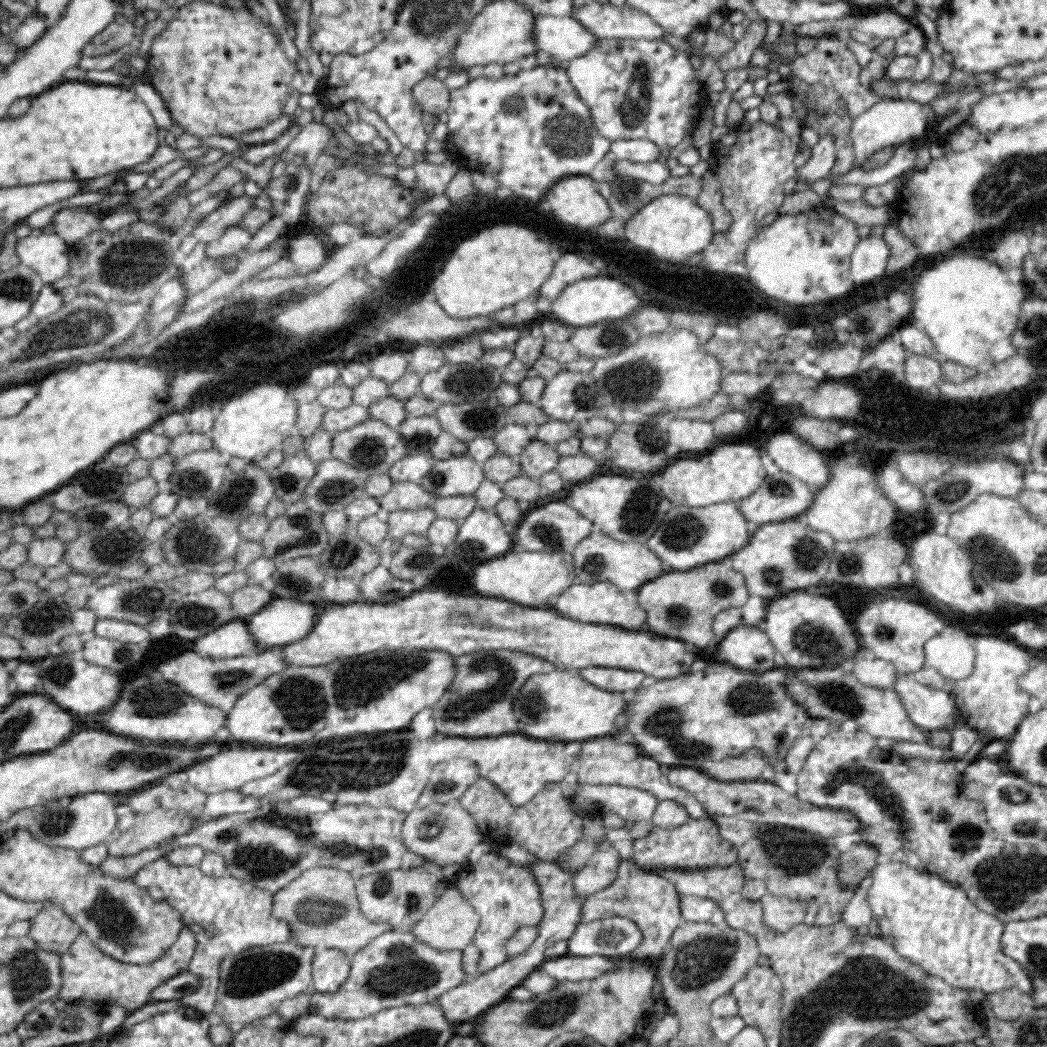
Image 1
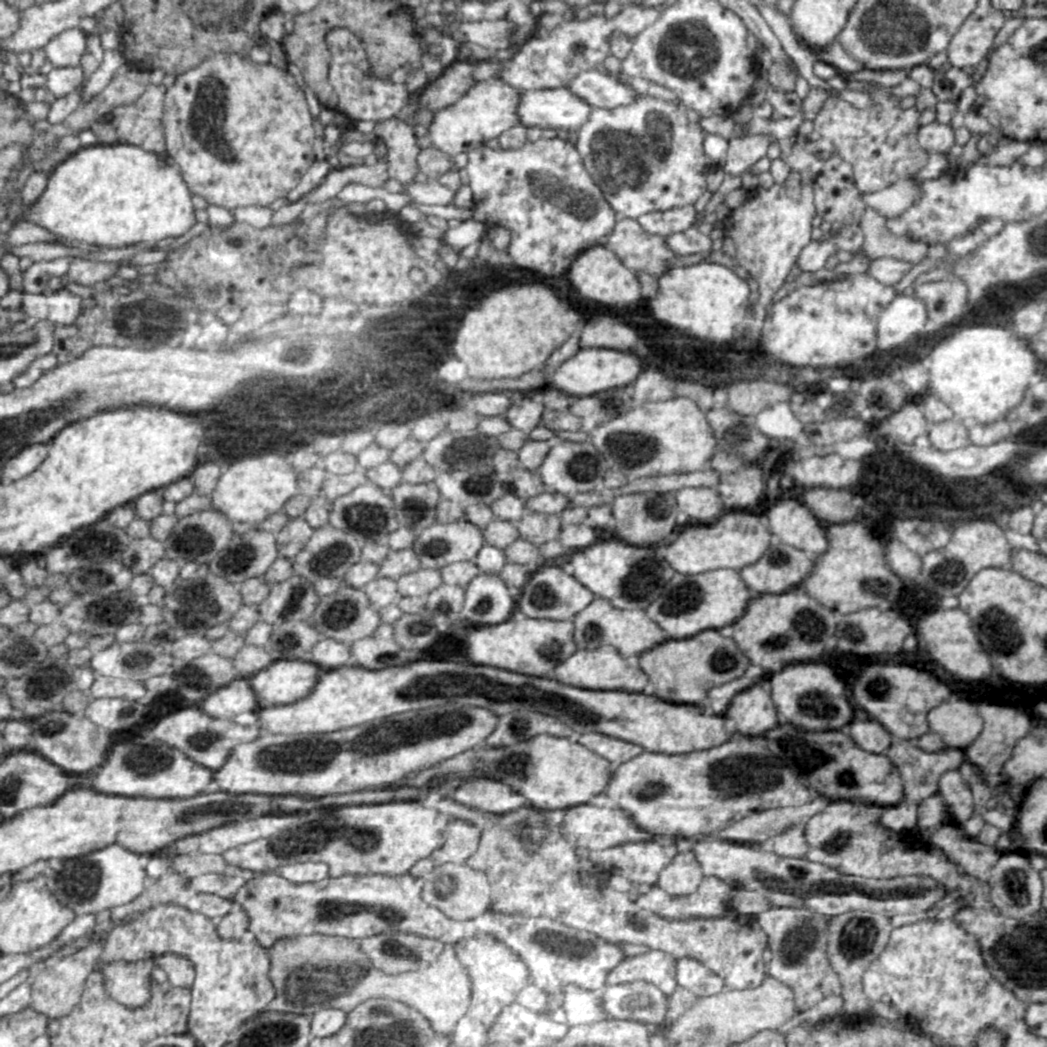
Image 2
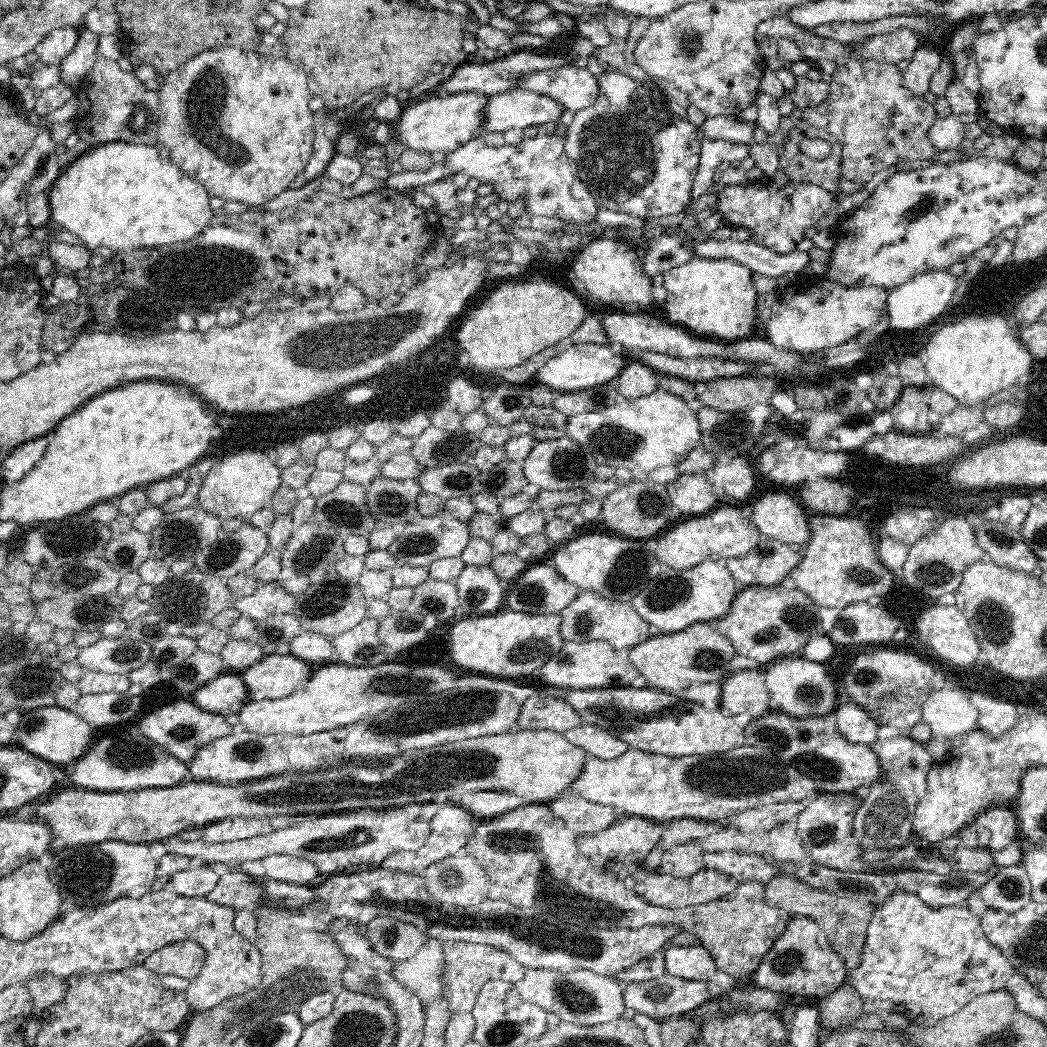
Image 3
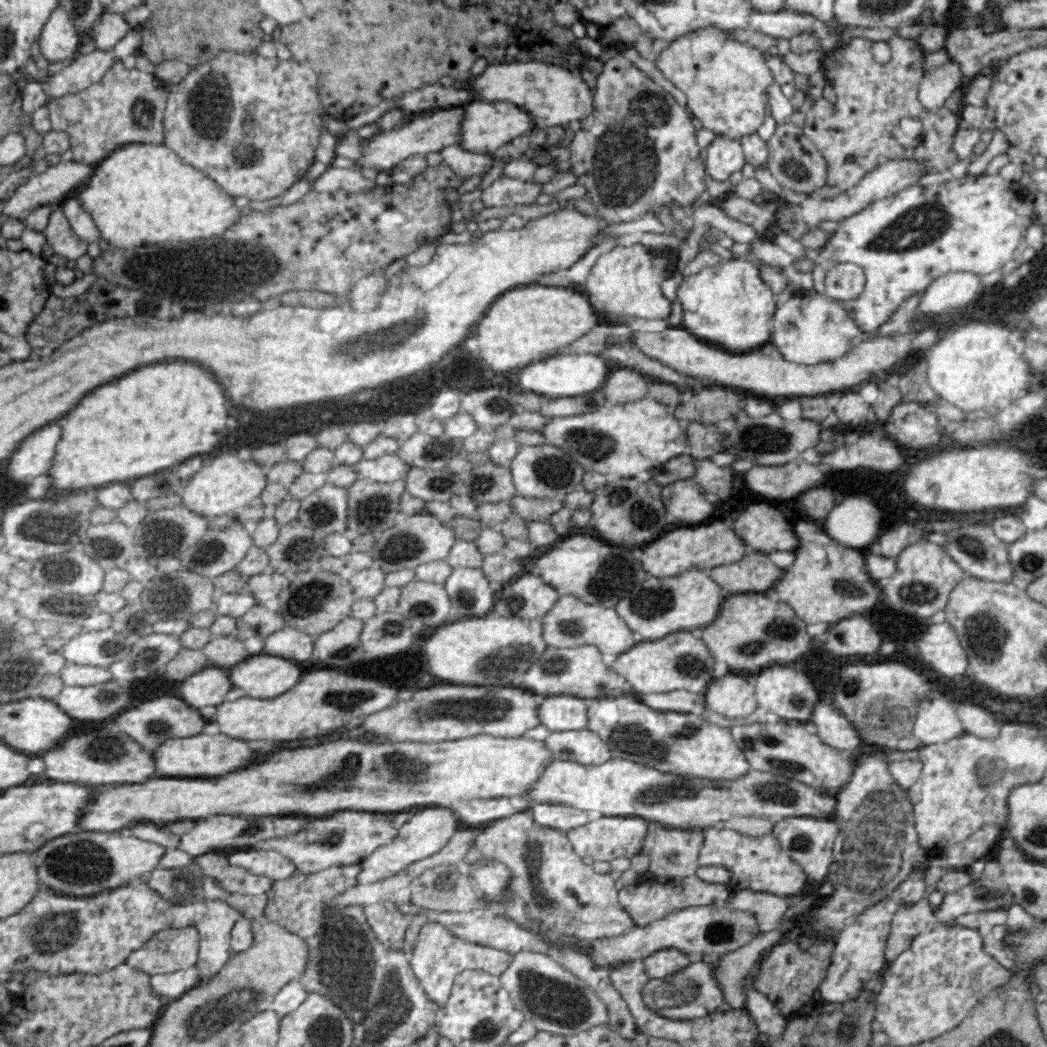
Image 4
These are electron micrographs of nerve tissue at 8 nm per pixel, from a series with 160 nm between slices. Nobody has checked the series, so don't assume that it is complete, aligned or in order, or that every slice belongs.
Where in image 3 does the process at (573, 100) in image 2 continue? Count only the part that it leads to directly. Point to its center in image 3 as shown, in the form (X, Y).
(514, 109)

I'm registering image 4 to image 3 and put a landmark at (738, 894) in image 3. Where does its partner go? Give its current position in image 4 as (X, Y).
(727, 910)

